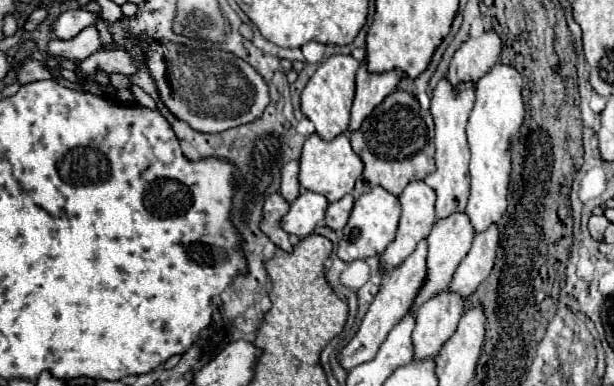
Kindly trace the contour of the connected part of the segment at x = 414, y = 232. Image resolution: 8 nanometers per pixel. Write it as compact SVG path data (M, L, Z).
M411 181L405 191L399 195L399 201L403 205L403 213L401 213L401 221L399 221L399 229L397 229L397 237L395 241L381 253L381 263L387 271L391 271L391 267L397 267L407 255L411 255L411 251L417 247L419 239L425 239L435 223L435 191L425 183L425 181Z

